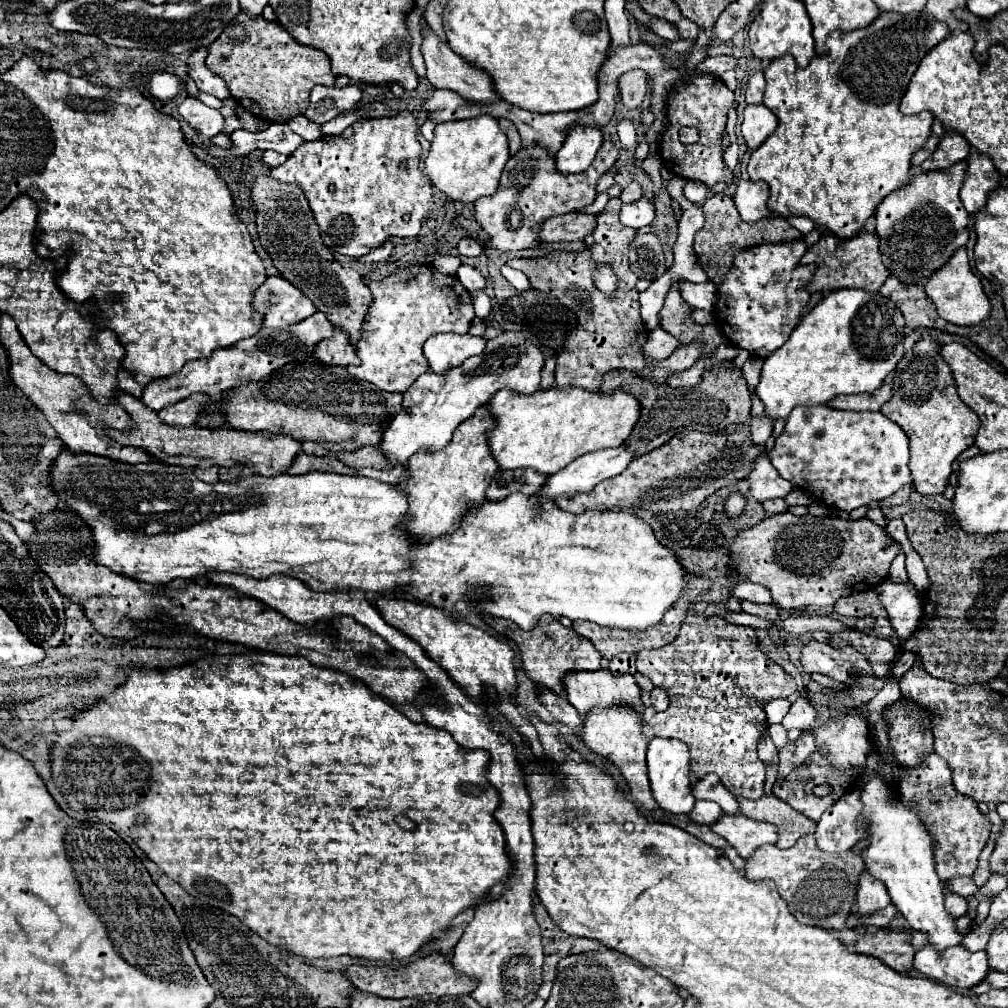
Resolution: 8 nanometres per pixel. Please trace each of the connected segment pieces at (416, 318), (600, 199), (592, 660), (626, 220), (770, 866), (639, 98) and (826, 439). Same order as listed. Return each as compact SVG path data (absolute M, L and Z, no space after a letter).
M413 264L397 274L387 276L383 282L369 282L369 290L373 294L373 302L369 306L367 318L363 322L363 334L361 340L355 344L357 356L361 358L359 366L347 366L347 372L355 378L373 382L379 390L385 392L399 392L403 394L419 374L429 370L429 364L423 356L423 344L429 336L439 332L469 332L471 320L475 318L473 302L467 292L467 288L459 282L457 276L447 276L435 270L429 264Z
M604 192L603 194L599 194L592 204L580 209L578 212L591 215L598 215L603 212L609 199L610 197L606 192Z
M545 616L543 620L539 620L539 624L531 632L523 632L521 628L515 628L515 624L511 624L509 620L493 620L493 628L519 646L519 652L523 658L523 670L527 672L527 676L537 686L547 688L555 694L565 692L563 678L569 672L591 672L601 668L599 664L601 654L595 650L591 640L579 636L571 628L565 628L559 620L551 620L551 616Z
M641 198L633 204L623 204L621 206L621 224L623 226L639 230L639 228L651 224L653 218L655 218L655 206L647 198Z
M805 834L797 840L795 846L791 848L779 848L773 844L765 844L747 860L745 874L753 882L763 882L763 880L773 880L777 884L779 894L783 900L789 904L791 914L809 926L819 926L819 928L829 928L831 932L839 932L845 928L851 908L855 904L857 896L857 882L863 872L863 858L853 852L837 852L829 854L823 852L813 834Z
M643 70L625 72L619 78L619 94L627 108L641 108L647 94L647 76Z
M797 406L787 418L783 434L775 440L775 448L769 452L769 458L785 480L793 482L801 490L809 490L825 506L845 512L883 500L895 494L901 486L911 484L911 472L907 466L909 436L897 422L889 420L881 412L847 412L833 410L829 406Z

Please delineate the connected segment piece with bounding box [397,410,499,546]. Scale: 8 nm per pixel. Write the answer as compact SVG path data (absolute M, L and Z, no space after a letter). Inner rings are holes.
M477 410L469 420L459 424L443 452L435 452L431 456L427 456L427 452L419 452L419 456L411 456L407 462L407 476L397 484L401 492L407 492L409 500L409 510L401 528L411 532L417 546L455 532L469 514L467 510L477 510L479 504L487 500L485 490L499 466L495 466L485 438L487 424L491 424L491 420L481 414L483 412Z

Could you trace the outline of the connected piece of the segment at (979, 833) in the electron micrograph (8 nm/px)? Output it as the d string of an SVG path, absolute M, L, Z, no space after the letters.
M929 754L921 760L919 766L901 768L899 794L903 796L903 802L919 806L919 810L923 812L923 822L933 832L937 874L941 876L941 880L945 882L957 876L973 876L977 858L989 840L991 822L981 814L975 800L967 800L965 796L959 796L959 792L955 792L947 762L935 754Z

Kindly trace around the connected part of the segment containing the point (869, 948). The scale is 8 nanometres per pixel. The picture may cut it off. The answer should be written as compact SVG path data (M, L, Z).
M879 932L875 936L863 934L859 942L855 944L855 950L867 956L873 956L881 960L885 966L891 966L893 970L899 970L901 974L911 970L913 964L913 948L909 944L911 934L905 932Z

